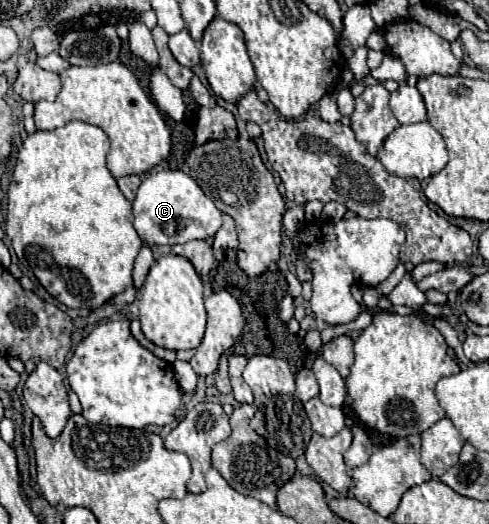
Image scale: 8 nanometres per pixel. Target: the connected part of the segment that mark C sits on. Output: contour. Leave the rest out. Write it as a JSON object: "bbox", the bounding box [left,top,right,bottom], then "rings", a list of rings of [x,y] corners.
{"bbox":[133,171,221,245],"rings":[[[159,171],[149,173],[133,201],[135,231],[141,241],[151,245],[177,245],[193,239],[209,239],[221,227],[221,211],[201,191],[201,187],[183,171]]]}

